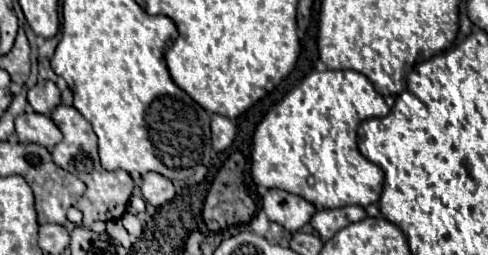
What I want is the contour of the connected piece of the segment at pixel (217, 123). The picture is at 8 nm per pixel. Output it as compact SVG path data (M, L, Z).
M213 115L211 117L211 139L213 139L215 151L225 151L235 139L235 125L223 115Z

